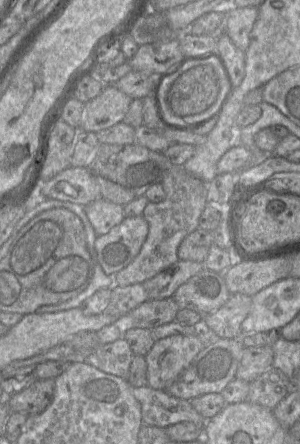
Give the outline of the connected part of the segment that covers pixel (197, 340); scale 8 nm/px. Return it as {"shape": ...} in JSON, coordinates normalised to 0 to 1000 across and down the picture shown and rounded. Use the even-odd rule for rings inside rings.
{"shape":[[[690,743],[670,748],[657,755],[573,755],[517,768],[483,800],[490,867],[520,878],[553,878],[653,800],[723,764]]]}

